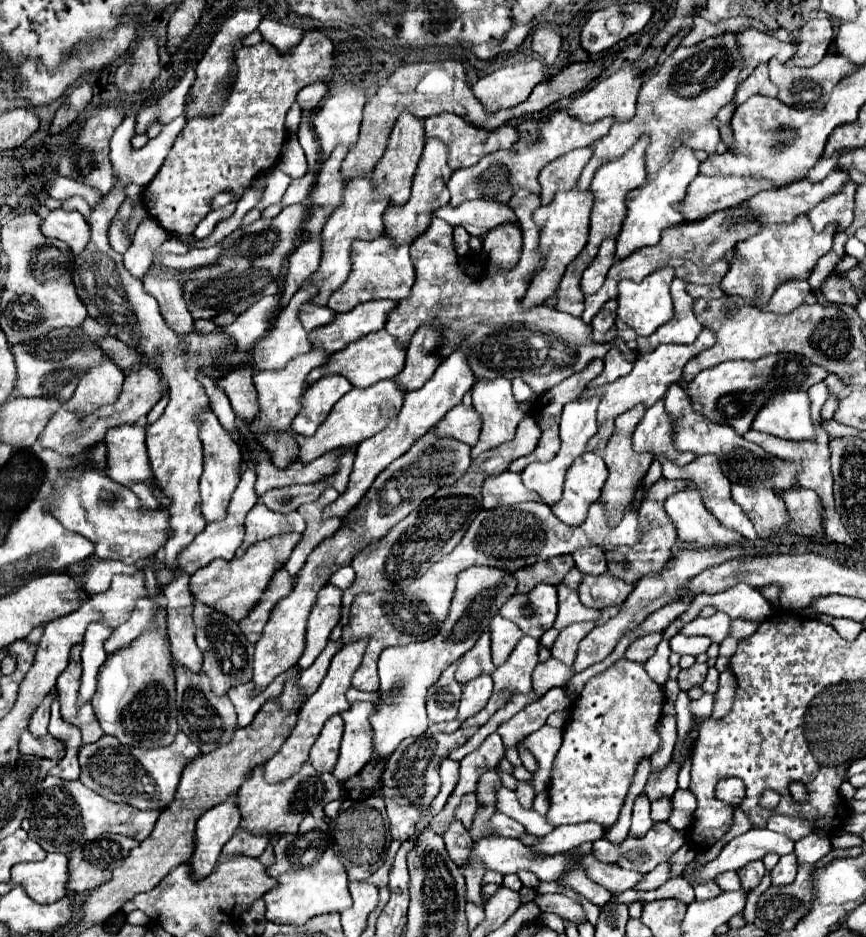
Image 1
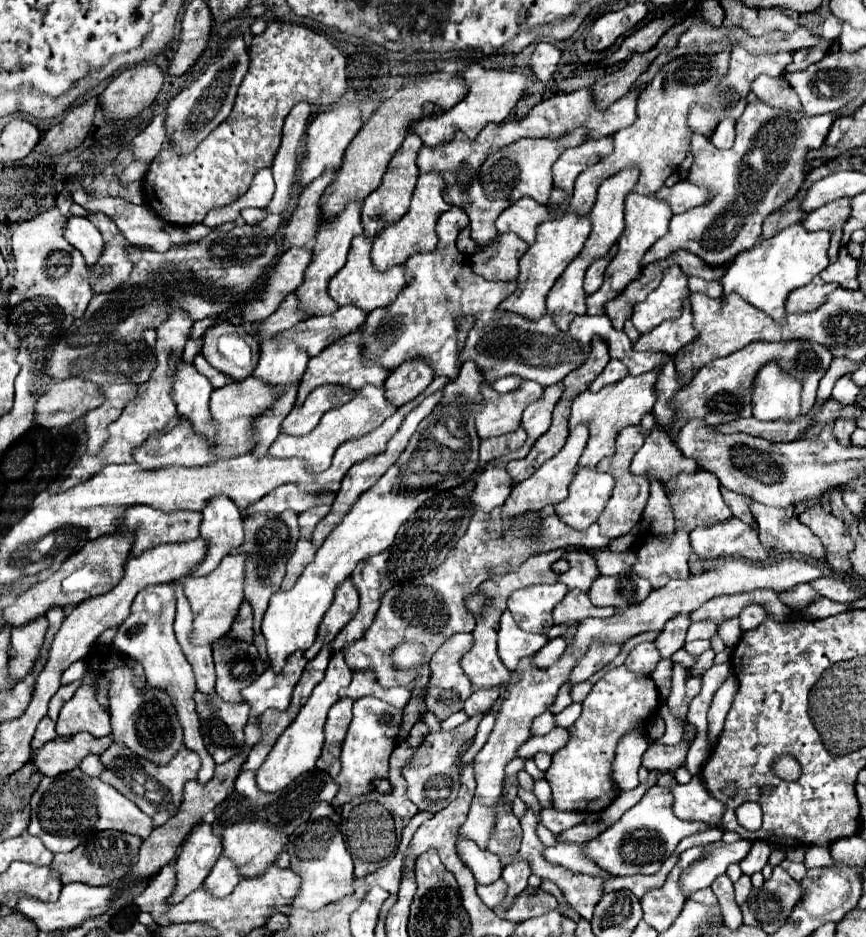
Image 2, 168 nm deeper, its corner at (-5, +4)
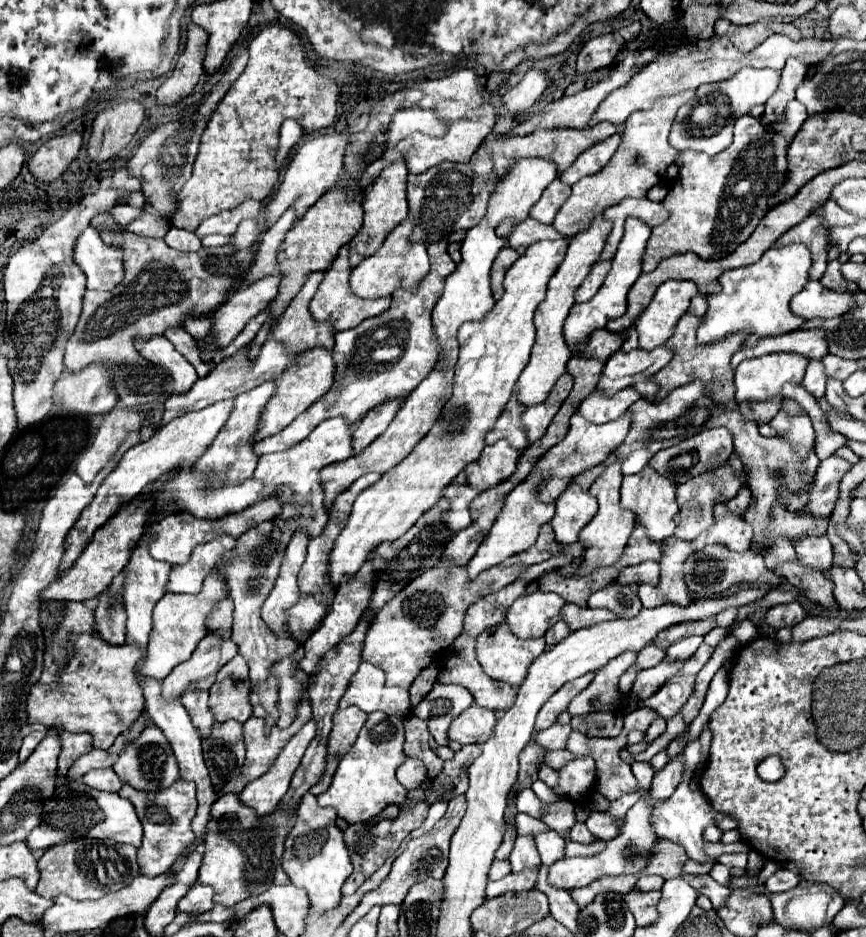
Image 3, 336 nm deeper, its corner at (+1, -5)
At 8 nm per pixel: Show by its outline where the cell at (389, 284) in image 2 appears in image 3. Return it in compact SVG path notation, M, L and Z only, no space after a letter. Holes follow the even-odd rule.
M341 247L337 259L333 261L333 265L329 269L329 275L325 275L325 279L321 281L321 287L317 289L317 295L313 297L313 303L309 305L309 309L313 311L313 319L329 319L329 323L333 323L335 331L353 329L359 323L363 323L365 319L371 319L371 317L377 317L377 315L385 313L391 305L391 297L361 299L361 297L353 295L353 291L349 287L349 277L351 277L349 253L347 253L347 247Z

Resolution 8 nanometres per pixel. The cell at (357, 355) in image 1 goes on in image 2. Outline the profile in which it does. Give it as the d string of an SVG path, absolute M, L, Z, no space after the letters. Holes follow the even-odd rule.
M351 332L343 338L339 338L339 342L333 342L333 346L327 346L327 350L323 350L321 354L309 358L309 364L307 364L307 370L301 378L301 384L299 384L299 394L297 394L297 400L295 400L295 406L301 406L305 402L305 398L309 396L311 390L323 386L323 384L339 384L339 386L349 386L351 390L359 390L359 386L365 386L365 384L373 384L373 386L383 386L385 378L389 376L387 370L383 370L381 366L377 364L363 364L363 356L361 356L361 350L359 350L359 344L361 344L361 332Z

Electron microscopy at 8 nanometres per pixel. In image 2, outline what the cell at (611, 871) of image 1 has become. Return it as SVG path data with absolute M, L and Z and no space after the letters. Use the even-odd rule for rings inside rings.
M575 842L555 844L553 848L547 848L545 858L549 862L561 864L561 866L569 868L571 872L577 872L577 874L593 874L593 876L607 874L599 866L595 866L591 860L587 860L585 854L581 852L581 844L575 844Z

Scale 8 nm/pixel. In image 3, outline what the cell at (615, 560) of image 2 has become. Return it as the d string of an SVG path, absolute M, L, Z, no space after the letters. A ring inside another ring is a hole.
M645 561L635 567L625 567L623 573L617 577L619 583L659 583L659 563L657 561Z

